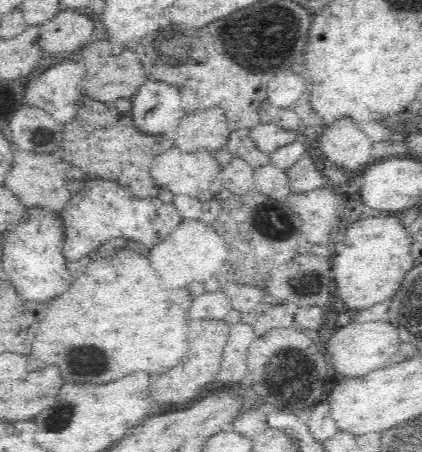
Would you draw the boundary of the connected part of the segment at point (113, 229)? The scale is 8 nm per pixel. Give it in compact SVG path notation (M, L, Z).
M105 180L87 182L83 190L69 200L59 217L63 218L62 227L65 228L63 256L67 262L81 260L101 244L115 238L135 240L147 248L153 248L181 224L181 216L177 214L172 202L164 203L159 197L137 200L123 186Z

